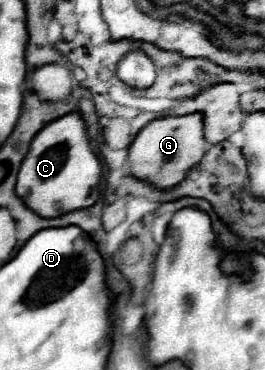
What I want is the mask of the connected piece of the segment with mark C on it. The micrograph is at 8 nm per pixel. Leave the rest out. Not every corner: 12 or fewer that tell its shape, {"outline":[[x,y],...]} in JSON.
{"outline":[[69,112],[33,138],[17,194],[39,216],[93,206],[101,162]]}

